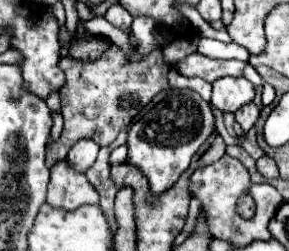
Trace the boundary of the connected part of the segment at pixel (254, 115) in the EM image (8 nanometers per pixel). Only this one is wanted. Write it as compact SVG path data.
M252 101L252 103L248 103L244 109L238 109L238 111L236 111L236 121L242 125L244 131L248 131L248 129L254 127L254 123L256 123L256 119L258 119L258 113L260 113L260 109L258 109L256 103Z

